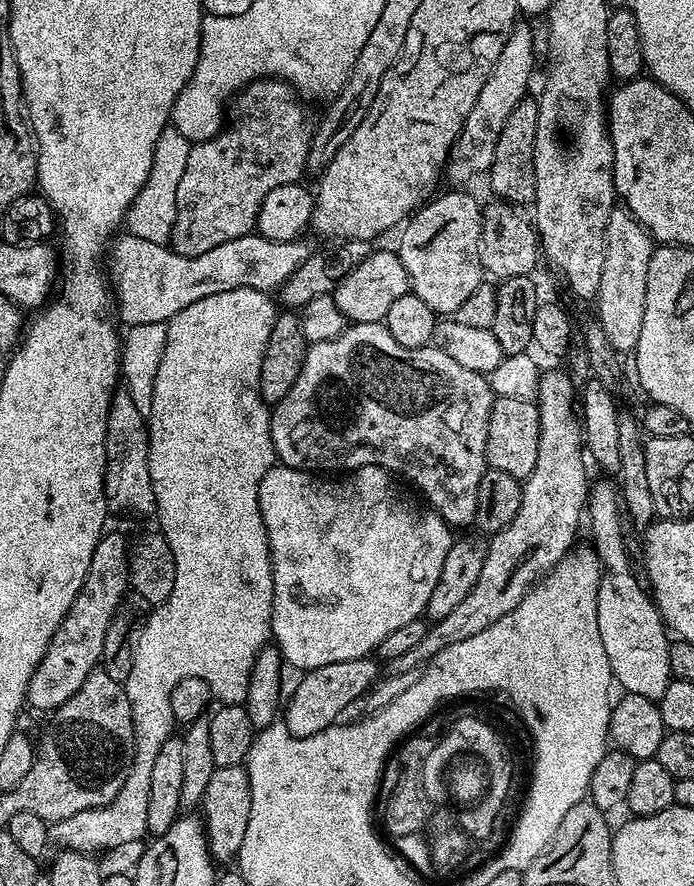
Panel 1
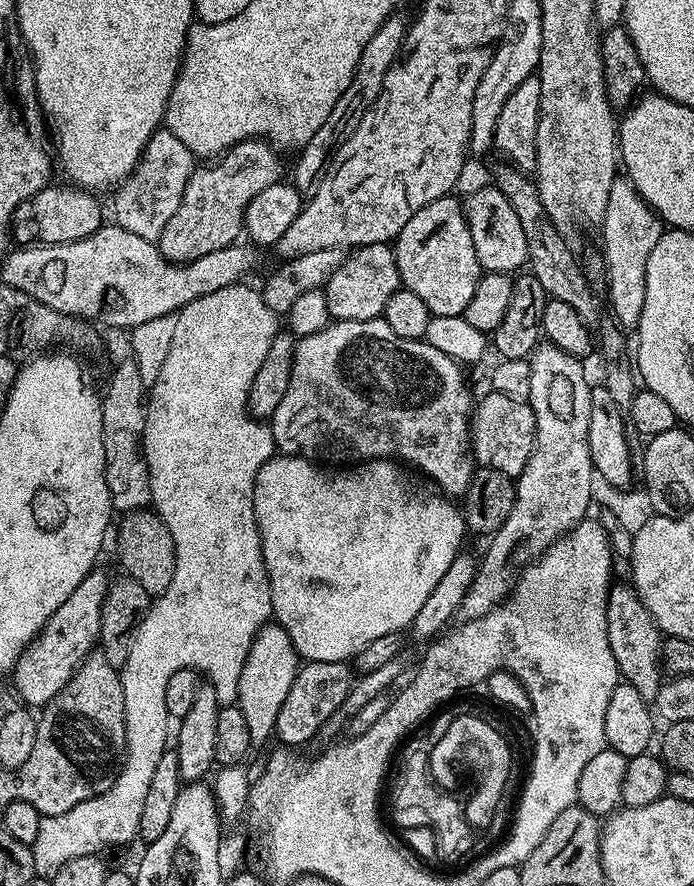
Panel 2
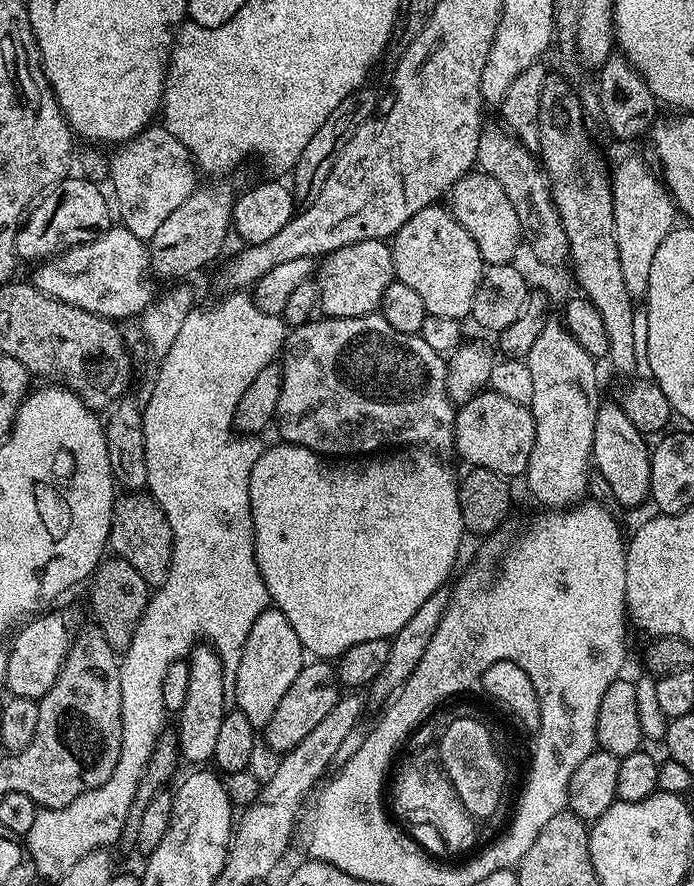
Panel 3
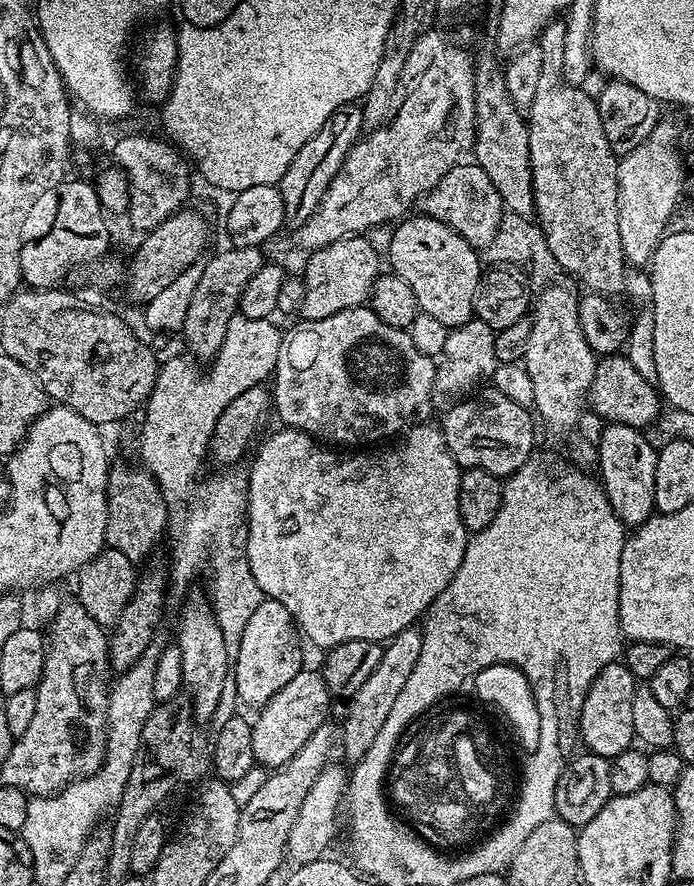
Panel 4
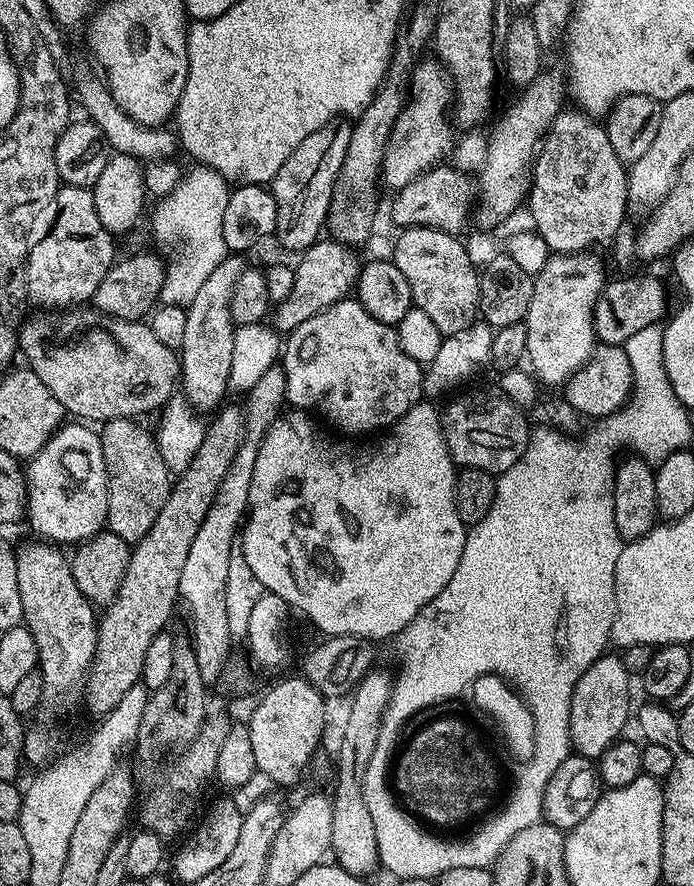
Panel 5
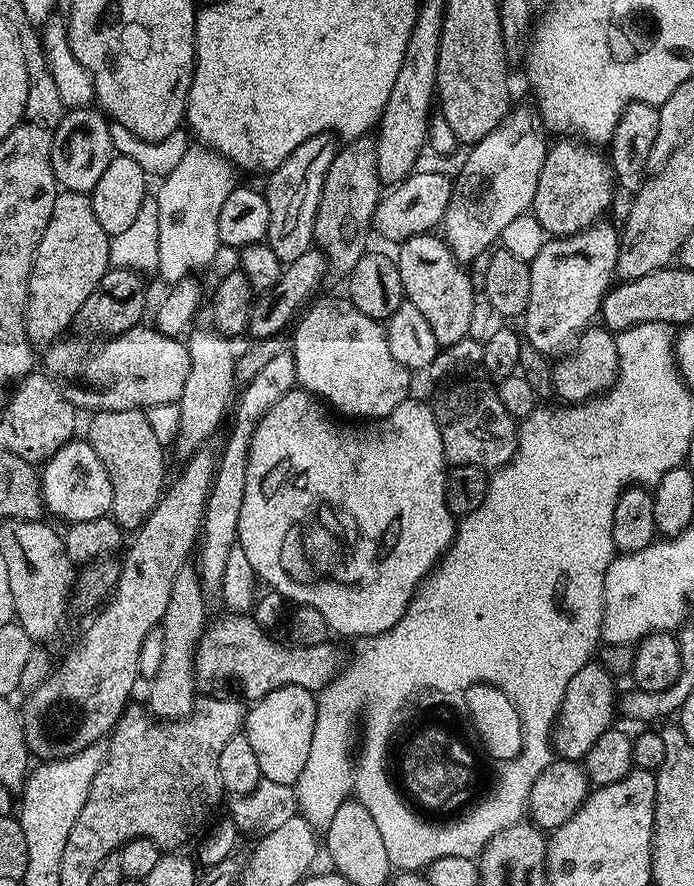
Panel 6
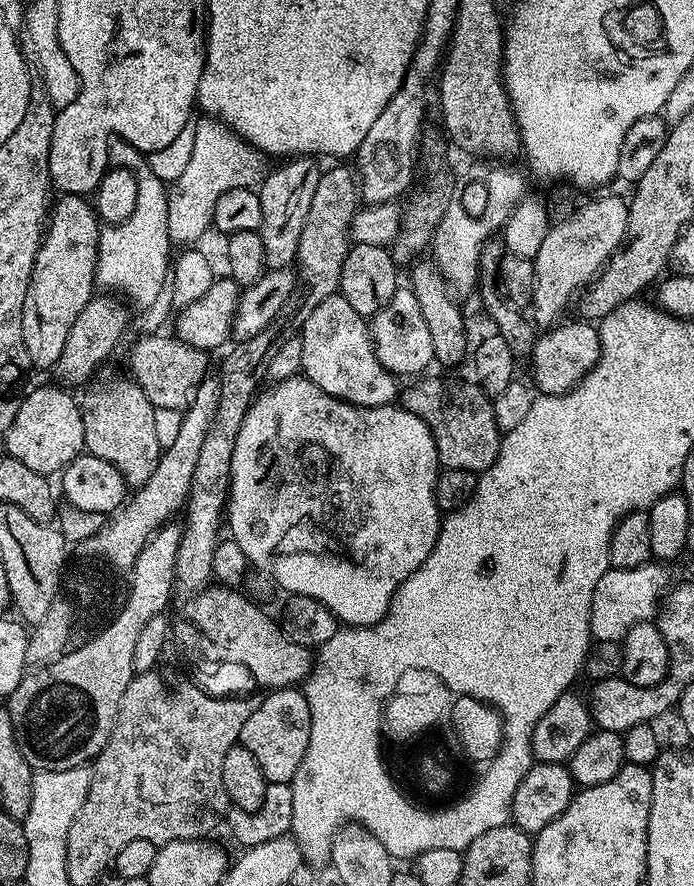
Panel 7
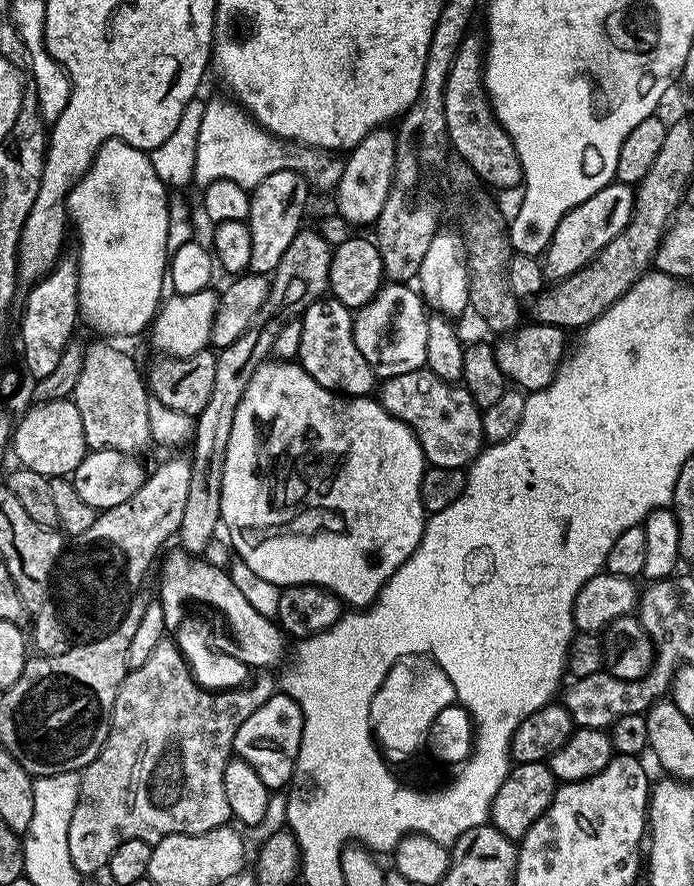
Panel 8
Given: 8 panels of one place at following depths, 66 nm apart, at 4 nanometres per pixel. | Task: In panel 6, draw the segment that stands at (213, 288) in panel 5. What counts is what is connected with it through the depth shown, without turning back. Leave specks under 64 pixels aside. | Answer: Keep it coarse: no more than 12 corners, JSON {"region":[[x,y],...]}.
{"region":[[215,327],[187,337],[180,440],[204,446],[229,415],[238,352]]}

